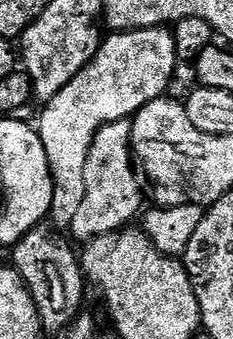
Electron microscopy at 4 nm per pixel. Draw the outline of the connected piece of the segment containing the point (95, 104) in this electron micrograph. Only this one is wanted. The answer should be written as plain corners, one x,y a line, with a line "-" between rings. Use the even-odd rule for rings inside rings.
161,27
114,32
109,38
106,36
82,70
44,102
45,107
35,129
52,183
49,217
59,227
64,228
72,215
88,162
87,151
91,143
93,145
97,132
108,124
130,118
151,100
168,92
166,89
175,77
177,65
169,65
169,69
161,67
155,43
153,53
147,51
151,45
151,33
161,33

